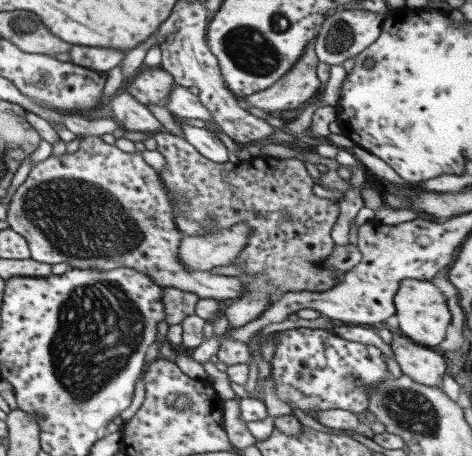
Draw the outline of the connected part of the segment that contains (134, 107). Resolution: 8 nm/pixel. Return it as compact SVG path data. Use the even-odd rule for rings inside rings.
M120 89L109 100L111 106L111 116L123 124L123 128L115 129L111 134L115 139L121 138L126 132L142 132L155 134L163 132L163 127L147 107L137 102L129 93Z

